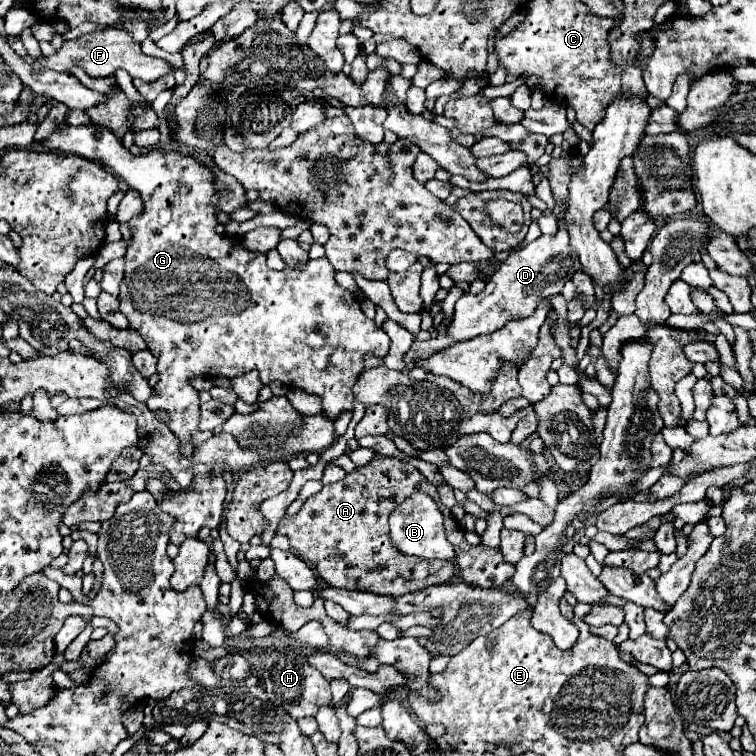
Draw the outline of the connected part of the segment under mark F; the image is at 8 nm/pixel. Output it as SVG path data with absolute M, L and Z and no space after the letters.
M106 28L106 30L98 30L94 34L86 34L80 40L68 40L68 42L64 42L64 46L56 54L52 54L52 56L40 56L32 64L32 70L34 72L44 72L44 70L70 72L72 66L80 66L90 78L108 78L108 76L114 76L114 72L118 68L122 68L132 78L140 78L144 82L154 82L156 78L164 76L172 68L166 60L144 56L142 50L140 50L140 44L136 44L124 30Z

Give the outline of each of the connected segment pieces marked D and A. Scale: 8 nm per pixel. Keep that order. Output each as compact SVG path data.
M558 230L554 236L540 236L538 240L526 244L524 248L510 252L510 256L496 268L496 272L490 276L486 288L478 294L464 294L456 302L454 318L446 334L436 334L434 338L428 338L426 342L414 342L410 352L406 354L406 368L414 368L414 358L426 358L454 342L470 340L480 334L492 334L500 330L506 322L514 320L516 316L530 316L534 314L538 302L542 298L550 298L554 294L560 294L564 288L564 282L570 280L576 272L582 272L582 266L578 262L578 254L574 254L574 248L570 246L568 230Z
M376 456L368 466L354 470L346 474L344 480L336 484L328 484L322 488L322 492L310 496L298 510L296 516L282 518L276 534L288 536L290 546L294 552L298 552L306 562L312 562L312 568L316 574L330 586L336 588L346 588L346 590L366 590L372 594L384 594L384 596L402 596L408 592L422 590L426 586L434 584L444 584L448 582L454 574L454 564L452 562L440 562L440 560L422 560L414 556L406 556L398 552L388 534L388 516L390 512L404 502L410 494L414 492L426 492L432 496L434 502L438 502L438 492L436 486L426 482L426 478L418 472L416 466L402 462L400 458L394 456Z

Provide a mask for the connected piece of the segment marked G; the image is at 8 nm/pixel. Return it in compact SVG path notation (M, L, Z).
M62 126L60 130L56 130L48 140L42 142L42 146L46 150L62 150L62 152L68 152L68 154L76 154L76 156L82 156L82 158L88 158L88 160L98 160L102 162L108 170L112 170L114 174L118 174L120 178L124 178L128 182L130 188L138 190L140 196L142 196L142 202L144 202L144 210L140 216L132 218L128 222L130 230L132 230L132 246L128 246L128 252L126 252L126 266L124 266L124 280L122 280L122 286L120 286L120 312L128 318L128 328L136 330L144 342L148 344L148 350L158 358L158 374L160 374L160 380L158 384L154 386L156 388L156 396L150 398L146 402L146 406L150 410L166 410L170 414L170 422L168 422L168 428L182 440L182 442L188 442L190 440L190 432L198 428L200 421L200 398L199 393L195 393L195 389L188 384L188 378L190 376L242 376L250 370L258 370L260 372L260 380L264 384L270 384L274 380L282 382L284 386L290 384L288 388L298 388L298 390L304 390L308 394L314 394L318 398L322 398L322 414L326 414L326 418L338 418L342 412L354 412L354 398L352 398L352 386L356 384L358 376L362 374L364 370L364 354L374 354L374 356L386 356L388 354L388 348L390 348L390 338L388 334L378 328L374 324L374 320L368 320L364 316L364 312L360 310L360 302L356 300L356 296L352 292L348 292L346 288L338 286L336 280L334 280L334 268L330 266L330 262L326 258L318 258L318 260L308 260L308 266L304 270L296 270L296 268L284 268L280 272L268 268L266 264L266 254L262 252L250 252L242 246L240 238L234 238L234 236L228 236L228 234L218 234L216 232L216 208L214 208L214 202L216 202L216 188L214 188L214 174L204 166L200 164L198 160L194 160L192 156L186 156L186 154L178 154L178 152L162 152L162 150L152 150L144 156L132 156L124 146L122 142L114 136L112 130L104 128L104 126Z

